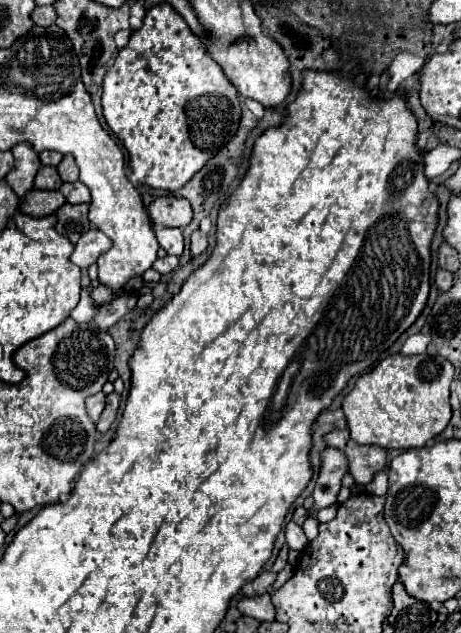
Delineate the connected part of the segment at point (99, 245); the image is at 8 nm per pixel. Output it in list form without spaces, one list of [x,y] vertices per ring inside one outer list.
[[[91,229],[87,231],[75,245],[75,251],[71,255],[71,261],[79,265],[81,269],[87,269],[89,265],[97,263],[97,259],[111,249],[111,239],[107,239],[101,231]]]

